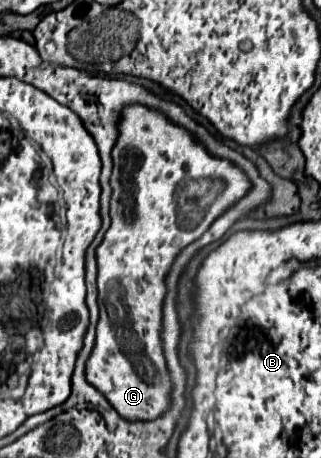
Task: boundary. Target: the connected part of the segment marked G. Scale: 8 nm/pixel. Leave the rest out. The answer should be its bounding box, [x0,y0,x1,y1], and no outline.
[86,105,250,419]

